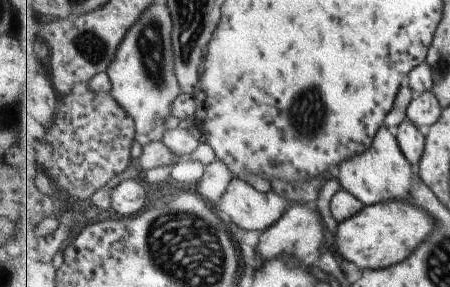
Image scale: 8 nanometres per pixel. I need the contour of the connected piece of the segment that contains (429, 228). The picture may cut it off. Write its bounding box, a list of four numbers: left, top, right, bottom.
[332,201,434,271]

